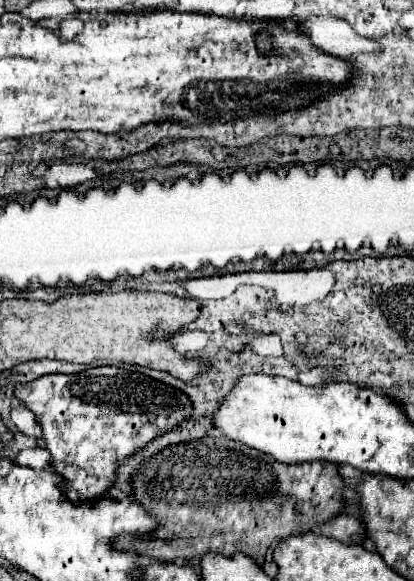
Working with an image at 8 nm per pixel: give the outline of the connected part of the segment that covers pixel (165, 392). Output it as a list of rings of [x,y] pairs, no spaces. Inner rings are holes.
[[[94,367],[76,375],[44,375],[44,379],[16,387],[16,397],[38,417],[44,431],[44,447],[52,453],[52,467],[58,475],[66,477],[66,495],[76,499],[76,503],[90,503],[106,497],[108,489],[116,483],[118,467],[126,459],[192,417],[192,401],[180,389],[176,391],[172,385],[120,367]]]

